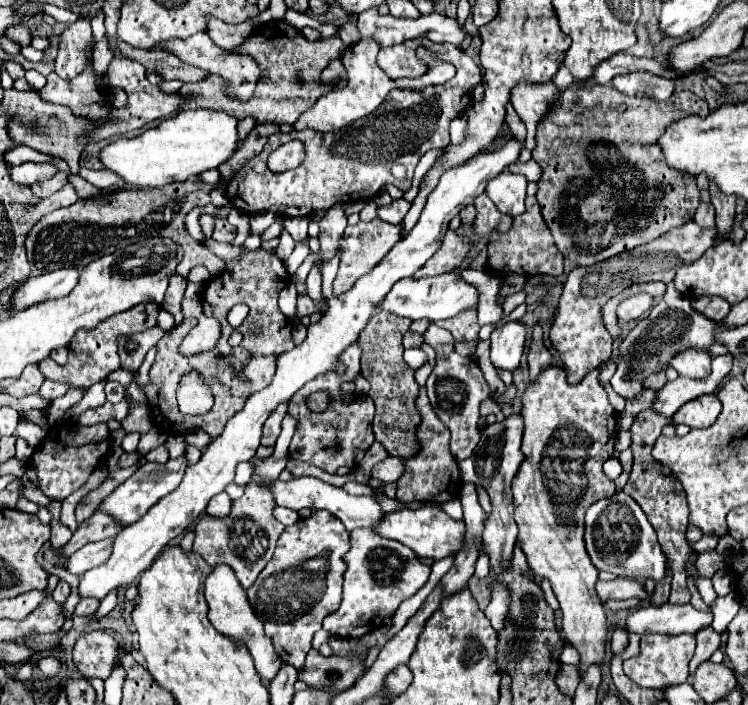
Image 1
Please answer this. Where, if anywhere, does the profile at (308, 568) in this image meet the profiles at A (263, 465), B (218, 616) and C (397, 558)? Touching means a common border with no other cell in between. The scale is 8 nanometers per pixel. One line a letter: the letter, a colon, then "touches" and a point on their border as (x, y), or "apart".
A: touches (270, 560)
B: touches (263, 626)
C: touches (342, 582)

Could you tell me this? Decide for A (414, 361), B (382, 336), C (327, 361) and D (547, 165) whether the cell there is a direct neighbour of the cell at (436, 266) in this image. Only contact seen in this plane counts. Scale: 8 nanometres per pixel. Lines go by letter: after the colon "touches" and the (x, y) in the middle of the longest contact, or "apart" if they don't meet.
A: apart
B: apart
C: touches (434, 252)
D: apart

